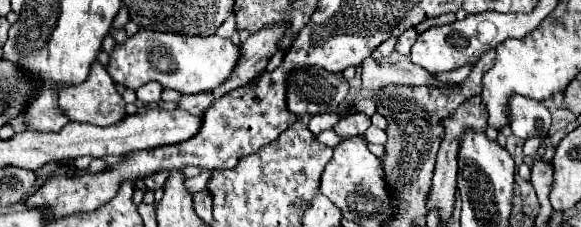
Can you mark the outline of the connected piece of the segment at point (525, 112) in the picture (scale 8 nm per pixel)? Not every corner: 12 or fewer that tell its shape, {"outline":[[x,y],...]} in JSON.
{"outline":[[512,95],[508,121],[520,139],[546,137],[550,113],[540,101]]}

